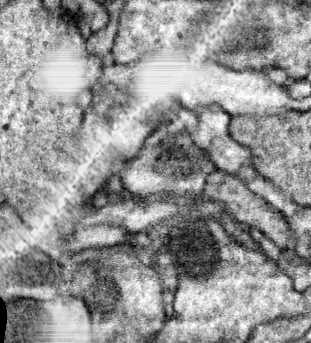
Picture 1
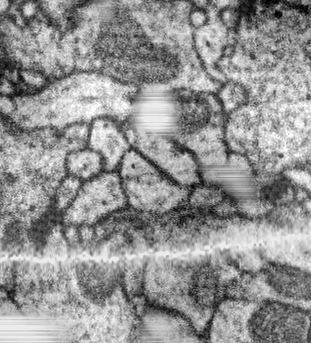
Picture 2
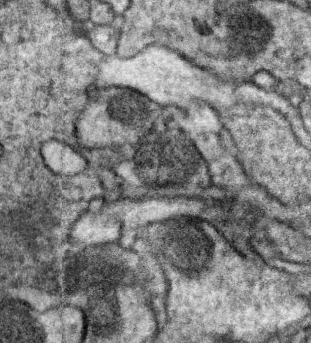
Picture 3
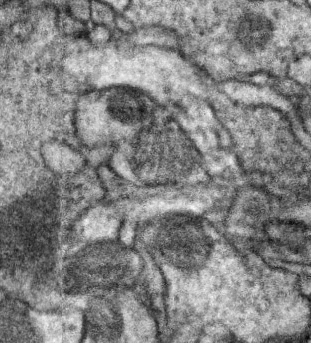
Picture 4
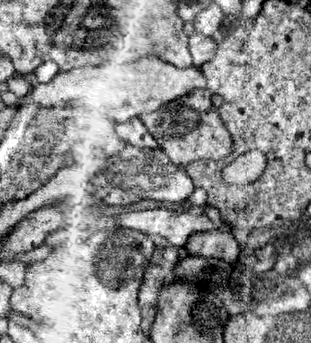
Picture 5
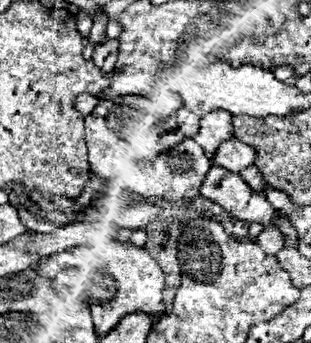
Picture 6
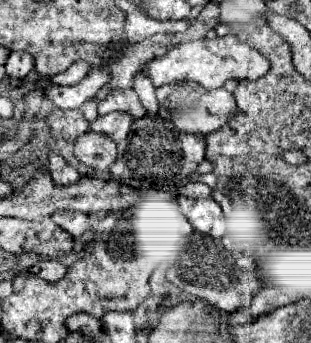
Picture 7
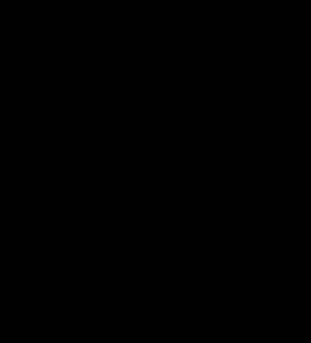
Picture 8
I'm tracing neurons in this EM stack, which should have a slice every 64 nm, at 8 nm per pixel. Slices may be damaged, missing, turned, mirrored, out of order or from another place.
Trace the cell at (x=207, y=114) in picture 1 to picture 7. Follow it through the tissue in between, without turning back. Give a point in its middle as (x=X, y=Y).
(x=125, y=101)

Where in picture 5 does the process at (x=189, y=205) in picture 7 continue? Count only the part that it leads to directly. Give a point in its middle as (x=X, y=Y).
(x=222, y=246)

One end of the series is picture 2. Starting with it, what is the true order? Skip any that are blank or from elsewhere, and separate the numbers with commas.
2, 6, 1, 5, 3, 4, 7

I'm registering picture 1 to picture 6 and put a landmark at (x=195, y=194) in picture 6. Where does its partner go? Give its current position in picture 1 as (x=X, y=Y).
(x=196, y=196)

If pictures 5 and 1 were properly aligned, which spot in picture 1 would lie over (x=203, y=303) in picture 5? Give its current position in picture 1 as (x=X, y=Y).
(x=111, y=288)

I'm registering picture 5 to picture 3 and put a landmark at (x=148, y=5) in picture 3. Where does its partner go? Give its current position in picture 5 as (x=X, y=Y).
(x=157, y=14)

